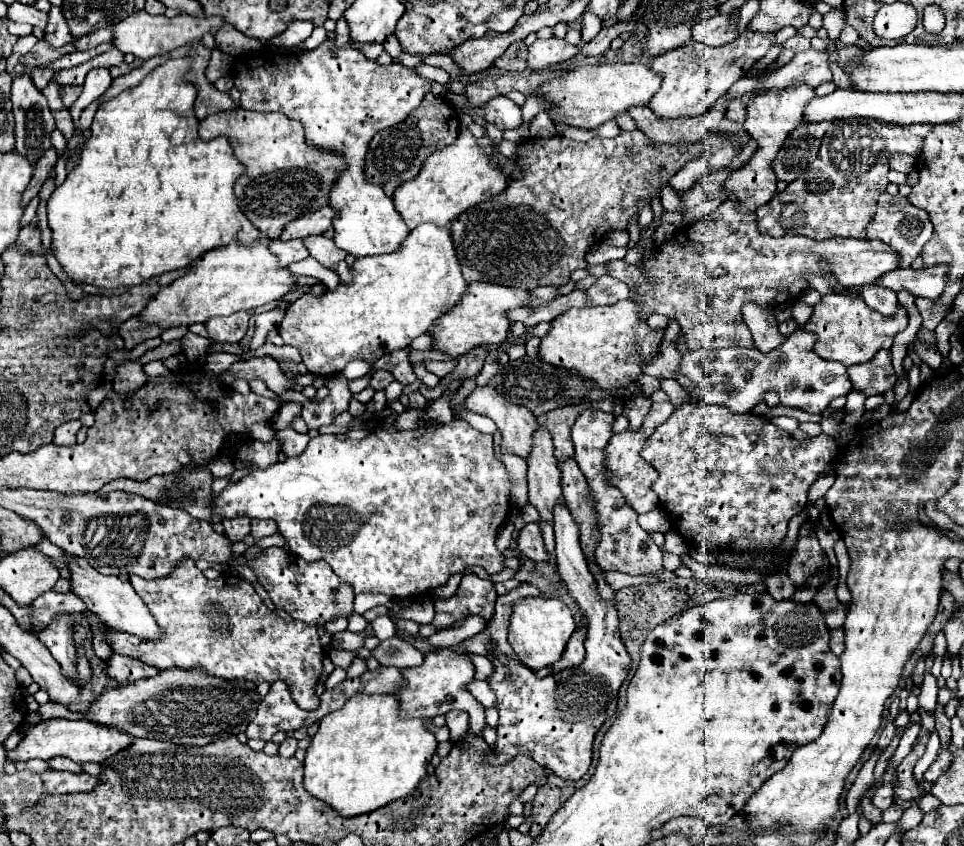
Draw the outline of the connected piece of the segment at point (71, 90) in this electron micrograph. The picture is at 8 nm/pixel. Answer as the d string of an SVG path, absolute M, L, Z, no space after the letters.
M66 85L60 89L60 99L66 107L72 107L82 93L82 85Z

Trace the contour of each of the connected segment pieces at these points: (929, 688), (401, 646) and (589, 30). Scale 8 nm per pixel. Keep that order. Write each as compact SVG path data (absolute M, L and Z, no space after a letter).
M924 671L924 681L922 681L922 687L920 687L920 695L918 695L920 707L932 713L932 711L934 711L934 707L936 707L936 695L938 695L936 677L934 677L932 673Z
M390 637L386 641L382 641L372 655L376 657L376 661L382 667L394 665L398 669L406 669L406 667L416 667L424 661L424 655L408 641L400 639L400 637Z
M586 11L582 15L582 43L588 43L592 37L596 37L602 29L602 19L598 19L592 11Z

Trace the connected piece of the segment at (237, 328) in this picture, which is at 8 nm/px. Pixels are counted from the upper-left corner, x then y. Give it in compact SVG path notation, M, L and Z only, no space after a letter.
M238 311L228 317L214 317L206 321L208 337L212 341L228 341L228 343L240 343L240 339L248 331L250 315L246 311Z

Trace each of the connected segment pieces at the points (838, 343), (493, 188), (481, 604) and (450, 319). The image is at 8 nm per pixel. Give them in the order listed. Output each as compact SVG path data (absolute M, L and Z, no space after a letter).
M824 295L818 305L814 305L812 319L804 327L806 331L814 331L818 335L816 341L816 353L822 359L830 361L842 361L844 365L854 363L866 363L870 361L880 349L890 349L892 339L908 327L908 309L898 303L898 309L894 315L884 317L882 313L866 307L864 299L860 295Z
M462 127L458 139L450 147L434 151L426 159L426 165L418 177L402 183L394 193L396 197L392 199L410 229L424 221L448 225L466 209L502 193L508 187L508 179L510 177L492 161L492 155L486 155L486 151L478 147L476 137L468 131L468 127Z
M466 573L458 591L450 599L436 599L436 615L432 619L434 627L442 629L462 619L464 615L482 615L486 621L494 613L496 591L494 583L480 579L474 573Z
M470 283L466 297L432 325L430 331L434 333L434 345L438 345L440 351L452 357L460 357L476 347L500 345L506 341L508 331L512 327L508 311L516 307L526 307L528 303L530 303L530 291L526 289L514 289L494 283Z

